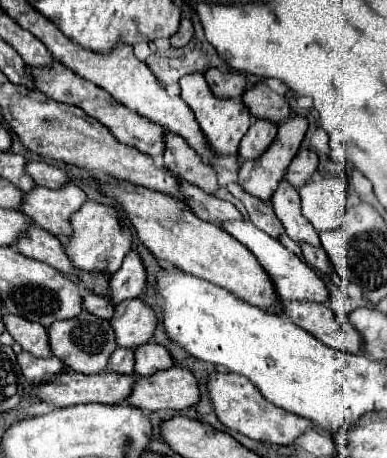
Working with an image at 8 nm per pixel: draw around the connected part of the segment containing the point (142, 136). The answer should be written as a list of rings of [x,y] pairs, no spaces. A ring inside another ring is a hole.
[[[53,63],[49,67],[43,67],[43,69],[35,69],[35,67],[29,67],[29,75],[35,83],[35,87],[43,93],[47,93],[49,97],[53,97],[55,101],[61,101],[61,103],[69,103],[69,105],[77,105],[81,107],[89,117],[95,117],[99,123],[107,125],[107,129],[115,135],[115,139],[119,143],[125,143],[125,145],[131,145],[135,147],[137,151],[149,155],[149,157],[155,157],[155,155],[163,155],[163,129],[155,123],[151,123],[149,119],[137,115],[135,111],[127,109],[125,105],[117,103],[107,91],[103,91],[101,87],[93,85],[91,81],[85,81],[83,77],[75,75],[71,69],[67,69],[65,65],[61,63]]]

